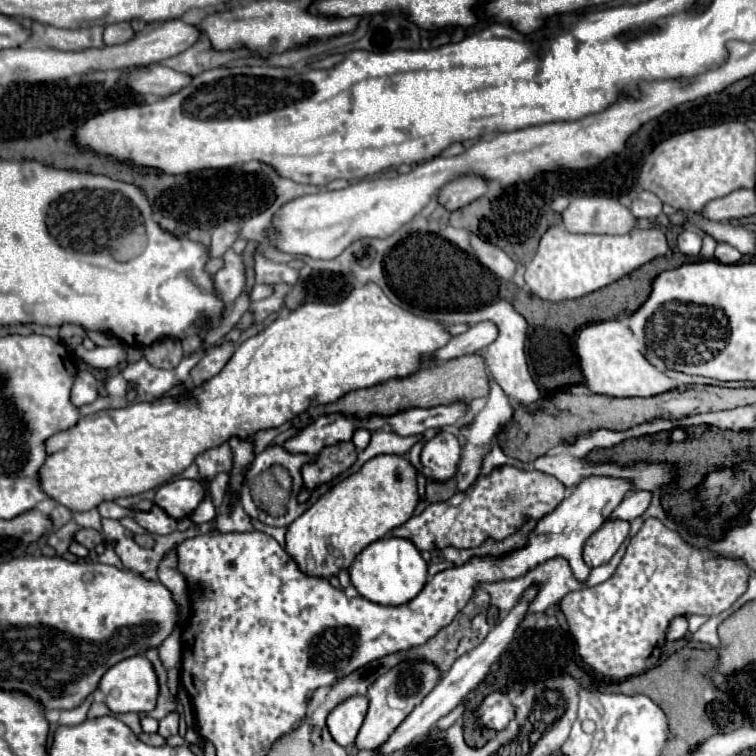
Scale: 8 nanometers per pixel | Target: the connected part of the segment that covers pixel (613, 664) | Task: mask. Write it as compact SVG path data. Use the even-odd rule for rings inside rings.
M647 517L639 533L631 539L627 553L621 559L615 575L595 587L585 587L567 593L559 607L567 617L569 631L577 641L583 663L591 667L597 675L611 677L611 679L625 679L631 675L639 675L657 665L661 647L665 645L667 627L675 617L719 615L721 611L729 609L747 591L749 575L751 569L743 559L721 557L709 549L693 547L683 541L679 531L667 529L655 517Z

